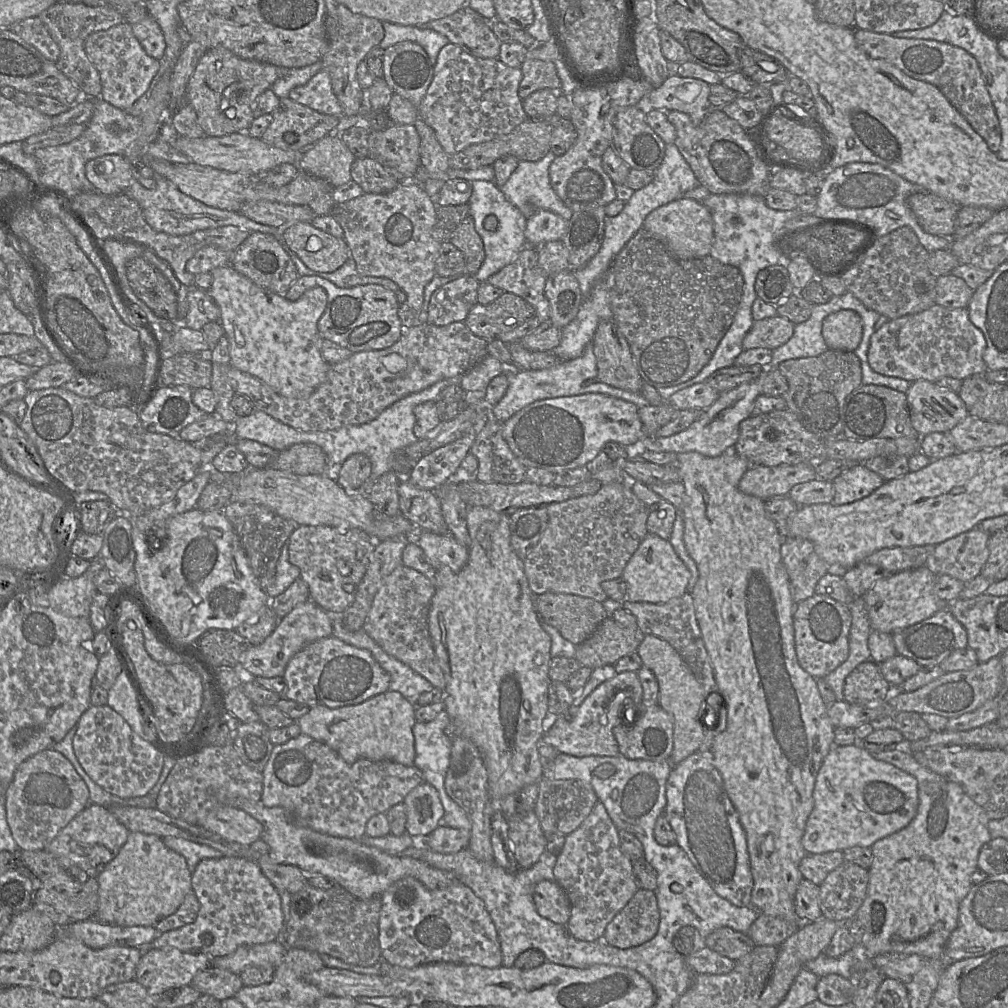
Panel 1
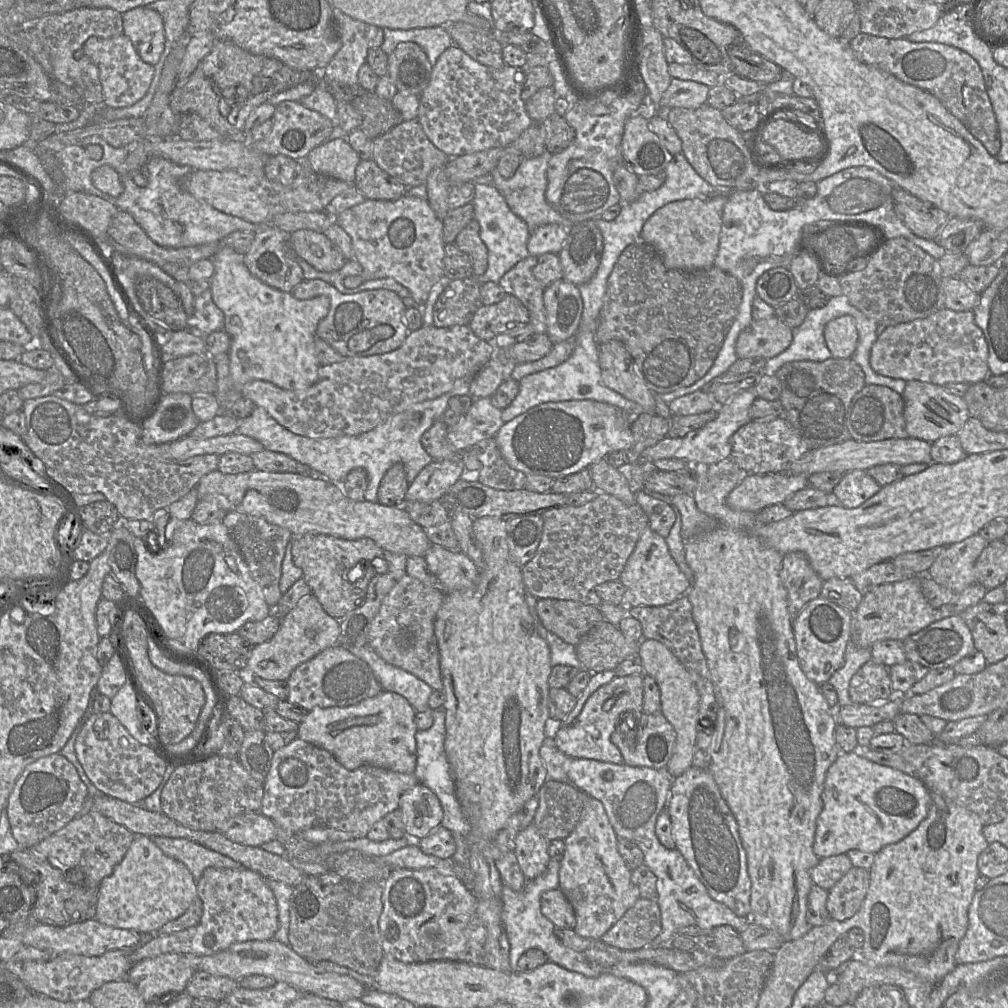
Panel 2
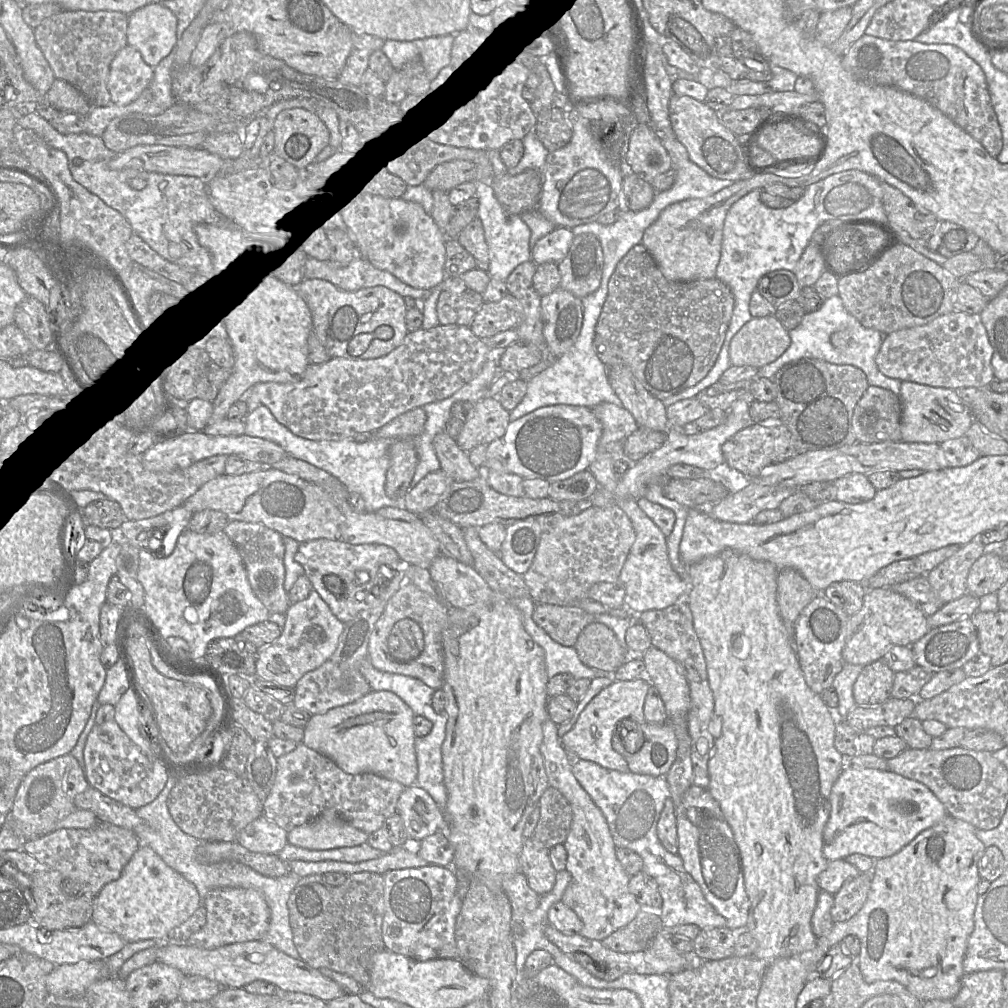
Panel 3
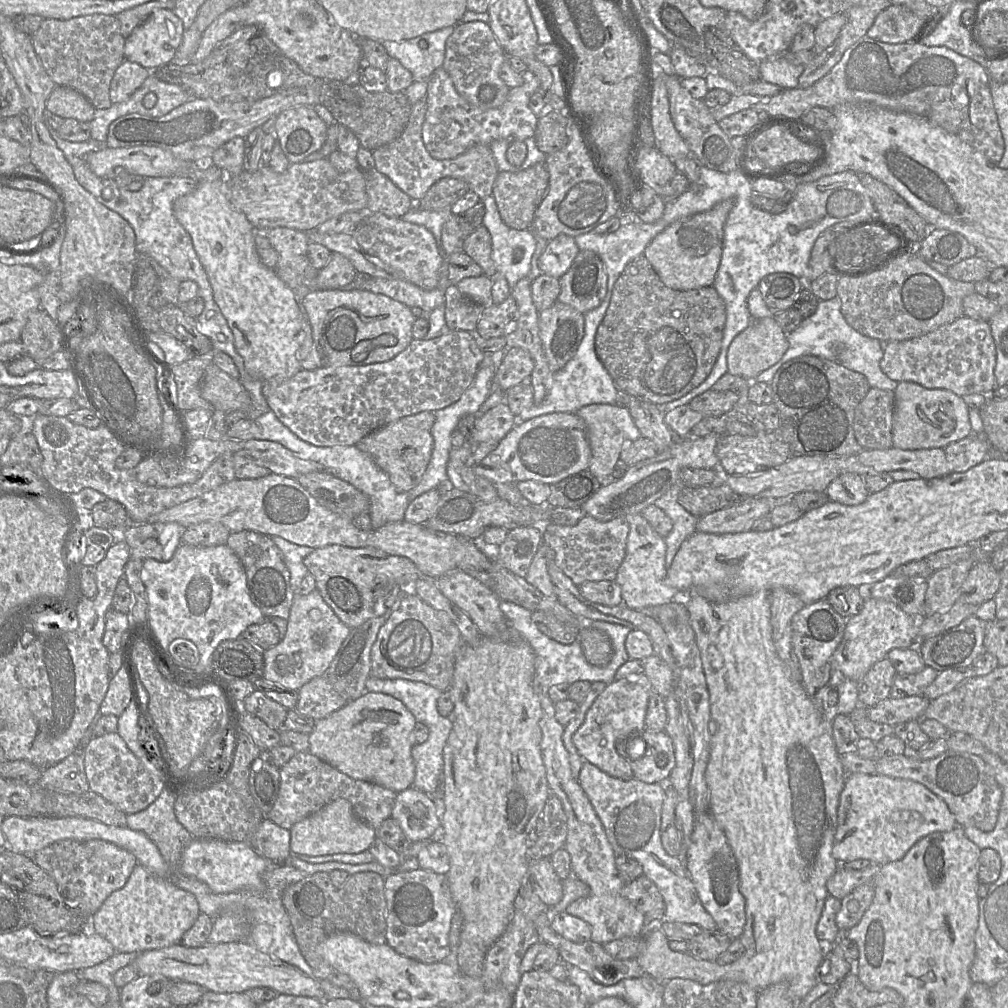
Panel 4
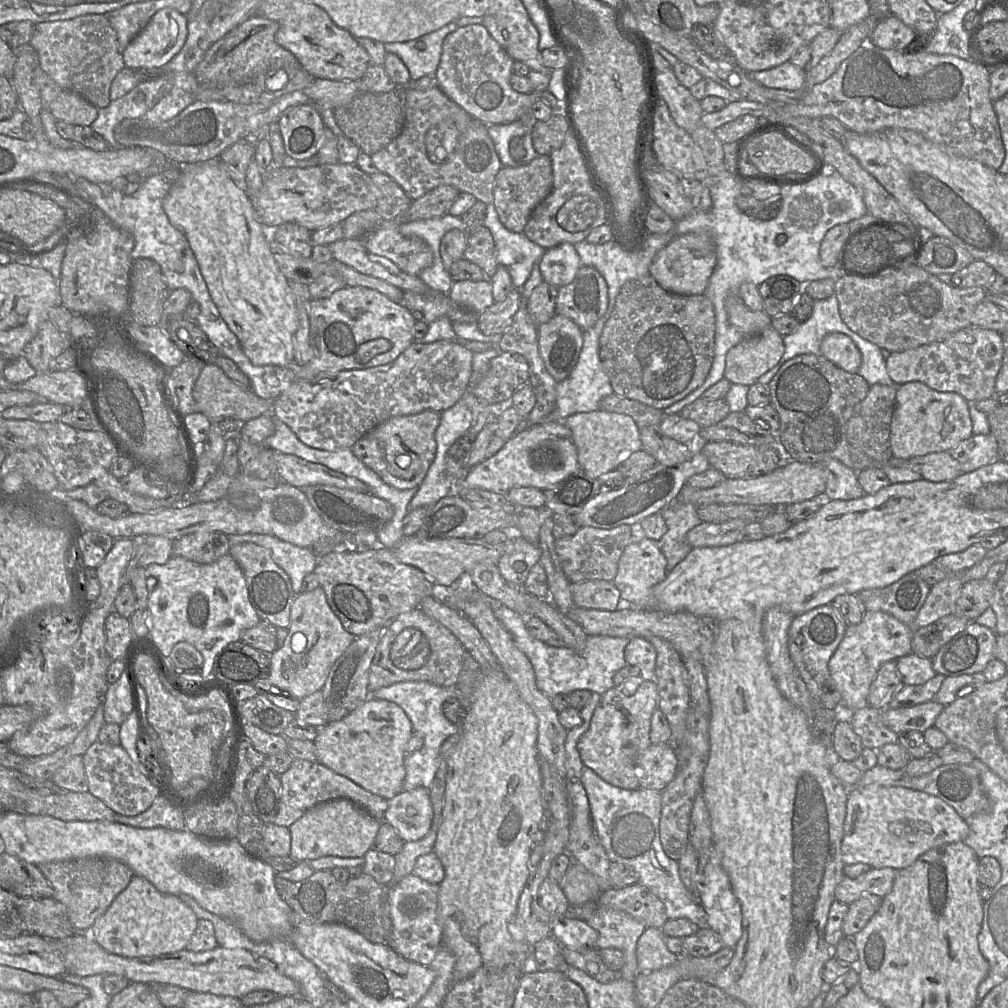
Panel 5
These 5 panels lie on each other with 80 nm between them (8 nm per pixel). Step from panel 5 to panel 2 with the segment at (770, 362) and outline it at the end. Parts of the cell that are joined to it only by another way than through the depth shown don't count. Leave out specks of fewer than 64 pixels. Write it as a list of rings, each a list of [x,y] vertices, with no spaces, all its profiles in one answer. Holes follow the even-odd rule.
[[[778,317],[754,320],[736,341],[738,358],[770,359],[787,349],[793,340],[792,328]]]

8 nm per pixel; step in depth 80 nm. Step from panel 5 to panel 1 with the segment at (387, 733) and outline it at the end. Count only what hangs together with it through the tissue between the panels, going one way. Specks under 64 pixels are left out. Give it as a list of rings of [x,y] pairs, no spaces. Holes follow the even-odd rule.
[[[388,690],[366,701],[350,706],[329,708],[323,705],[310,707],[309,711],[297,720],[301,734],[307,735],[333,749],[347,763],[353,764],[359,759],[371,761],[389,760],[404,766],[413,766],[415,760],[415,740],[413,726],[416,707],[401,693]]]

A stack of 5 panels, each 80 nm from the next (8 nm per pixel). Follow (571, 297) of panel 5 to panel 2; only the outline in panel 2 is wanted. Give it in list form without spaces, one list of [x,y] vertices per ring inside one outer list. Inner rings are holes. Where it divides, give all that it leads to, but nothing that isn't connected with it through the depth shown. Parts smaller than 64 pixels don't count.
[[[595,220],[572,223],[559,253],[563,279],[579,286],[597,271],[603,251],[603,237]]]

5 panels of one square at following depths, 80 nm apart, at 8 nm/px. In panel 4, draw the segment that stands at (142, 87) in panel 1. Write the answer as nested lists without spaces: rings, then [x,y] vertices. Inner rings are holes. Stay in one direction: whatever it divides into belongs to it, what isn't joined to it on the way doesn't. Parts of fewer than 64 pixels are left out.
[[[124,59],[110,83],[109,96],[113,103],[127,100],[148,78],[151,71],[138,63]]]

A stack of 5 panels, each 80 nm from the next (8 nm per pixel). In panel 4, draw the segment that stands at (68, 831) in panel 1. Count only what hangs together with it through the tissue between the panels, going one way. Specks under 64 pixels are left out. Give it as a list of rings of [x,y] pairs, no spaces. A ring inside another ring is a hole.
[[[105,840],[57,841],[31,857],[56,882],[67,906],[92,917],[114,891],[121,889],[138,864],[131,852]]]

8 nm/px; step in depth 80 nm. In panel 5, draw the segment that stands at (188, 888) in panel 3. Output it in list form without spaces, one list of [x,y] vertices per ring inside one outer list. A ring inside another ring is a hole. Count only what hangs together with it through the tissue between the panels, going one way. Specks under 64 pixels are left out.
[[[134,875],[128,886],[118,894],[105,913],[95,920],[89,934],[109,953],[127,958],[154,957],[186,949],[197,923],[195,913],[179,896],[162,893],[144,877]]]

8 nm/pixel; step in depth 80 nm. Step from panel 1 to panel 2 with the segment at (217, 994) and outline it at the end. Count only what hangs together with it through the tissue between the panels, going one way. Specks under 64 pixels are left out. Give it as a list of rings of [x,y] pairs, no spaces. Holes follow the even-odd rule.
[[[195,971],[184,991],[194,999],[206,998],[219,1003],[238,986],[239,981],[204,971]]]

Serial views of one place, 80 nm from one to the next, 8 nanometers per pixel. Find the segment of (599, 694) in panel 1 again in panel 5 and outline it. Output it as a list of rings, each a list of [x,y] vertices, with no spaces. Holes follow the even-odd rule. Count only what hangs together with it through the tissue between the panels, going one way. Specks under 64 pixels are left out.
[[[648,674],[647,678],[643,679],[634,694],[627,696],[623,693],[624,689],[623,682],[622,685],[613,686],[602,695],[591,718],[590,727],[581,736],[577,748],[584,765],[591,768],[604,781],[622,789],[637,790],[641,786],[634,770],[634,766],[637,764],[634,763],[634,756],[652,744],[650,739],[651,718],[658,707],[658,689],[653,674]]]

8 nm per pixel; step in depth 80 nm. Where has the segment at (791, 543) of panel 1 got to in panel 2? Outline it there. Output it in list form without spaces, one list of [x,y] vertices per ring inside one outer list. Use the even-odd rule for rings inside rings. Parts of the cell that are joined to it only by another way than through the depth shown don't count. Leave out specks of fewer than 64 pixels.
[[[791,552],[783,555],[780,578],[787,590],[788,609],[792,617],[792,628],[794,617],[810,601],[820,597],[823,580],[812,568],[808,558],[801,552]]]

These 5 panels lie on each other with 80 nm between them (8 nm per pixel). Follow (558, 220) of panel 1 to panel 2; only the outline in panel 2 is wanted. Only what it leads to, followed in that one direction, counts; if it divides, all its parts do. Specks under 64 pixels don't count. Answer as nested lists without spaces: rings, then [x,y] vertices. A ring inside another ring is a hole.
[[[559,224],[540,226],[530,234],[527,250],[530,255],[535,257],[545,253],[559,254],[567,235],[567,230]]]

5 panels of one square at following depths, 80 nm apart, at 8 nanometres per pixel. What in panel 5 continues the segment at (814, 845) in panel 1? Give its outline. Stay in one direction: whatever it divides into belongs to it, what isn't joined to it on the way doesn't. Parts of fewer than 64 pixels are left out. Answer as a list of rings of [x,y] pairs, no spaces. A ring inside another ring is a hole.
[[[869,785],[848,791],[841,853],[845,865],[864,863],[871,868],[904,869],[932,848],[964,841],[969,826],[953,807],[937,796],[904,786]]]

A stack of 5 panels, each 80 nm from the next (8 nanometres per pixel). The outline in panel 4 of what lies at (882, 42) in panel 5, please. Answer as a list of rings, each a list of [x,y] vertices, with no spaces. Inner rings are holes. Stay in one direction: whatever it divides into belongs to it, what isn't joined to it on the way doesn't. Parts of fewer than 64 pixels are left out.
[[[891,4],[880,12],[866,35],[889,44],[914,41],[927,20],[906,6]]]

